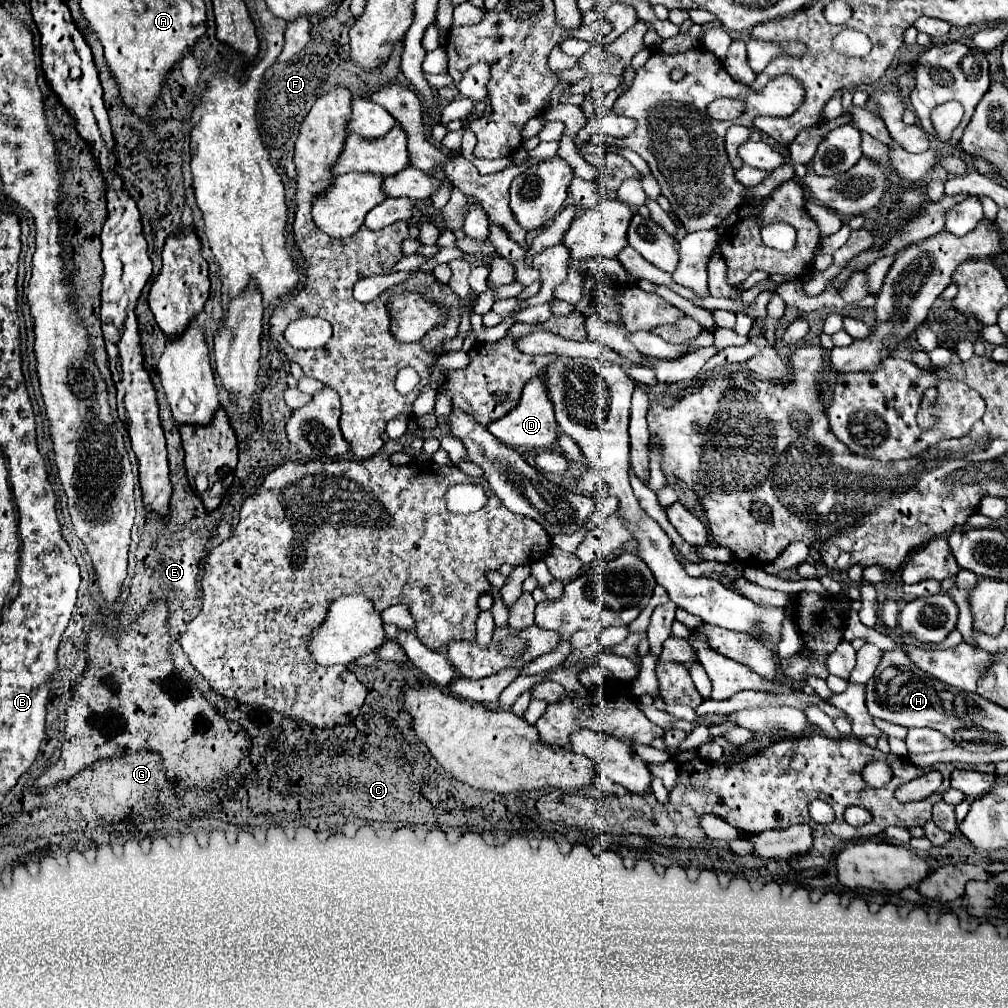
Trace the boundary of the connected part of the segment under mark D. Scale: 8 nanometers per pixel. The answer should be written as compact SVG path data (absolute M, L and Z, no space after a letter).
M540 375L530 379L524 385L522 397L518 405L514 407L514 411L510 411L498 421L492 421L488 425L488 431L510 447L530 447L530 449L552 449L554 447L558 429L556 429L556 419L552 415L552 403L548 403L548 391L544 391L544 385L540 383Z

